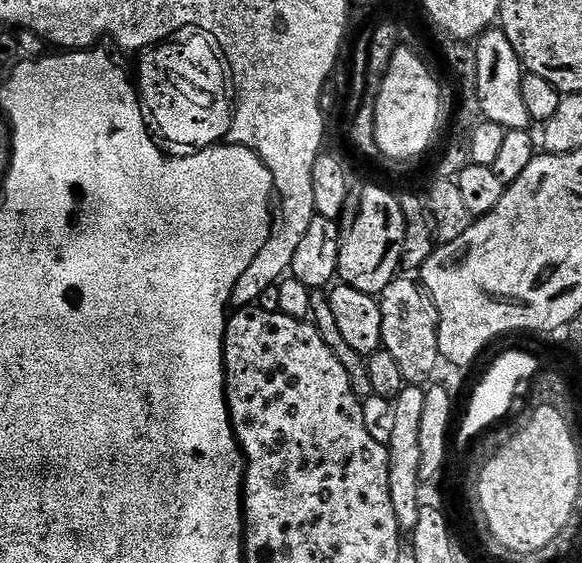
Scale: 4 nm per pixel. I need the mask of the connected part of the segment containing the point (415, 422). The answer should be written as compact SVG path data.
M406 385L397 399L392 400L393 428L389 431L387 446L389 448L389 488L391 505L399 521L402 532L412 533L419 525L419 513L423 506L421 500L421 470L419 469L419 429L423 422L423 409L426 388L421 385Z

